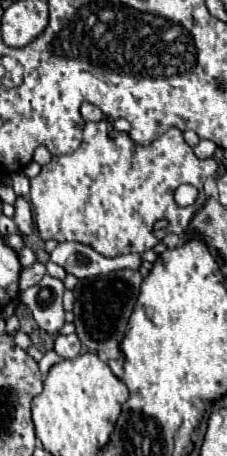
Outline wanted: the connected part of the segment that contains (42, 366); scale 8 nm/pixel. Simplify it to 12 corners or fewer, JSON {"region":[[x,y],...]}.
{"region":[[54,350],[46,352],[38,363],[40,372],[45,377],[50,368],[62,358]]}

